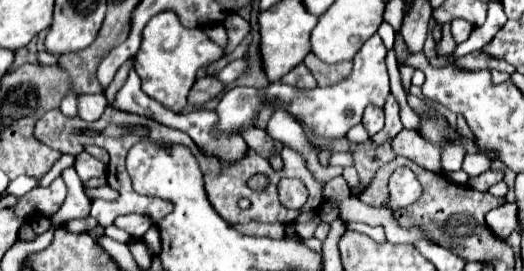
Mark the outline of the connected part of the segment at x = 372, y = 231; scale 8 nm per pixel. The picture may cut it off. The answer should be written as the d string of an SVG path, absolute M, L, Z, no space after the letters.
M351 222L351 224L347 226L347 230L363 232L363 234L367 234L367 236L375 238L375 240L385 240L385 232L383 232L381 226L369 226L369 224L355 224L355 222Z

